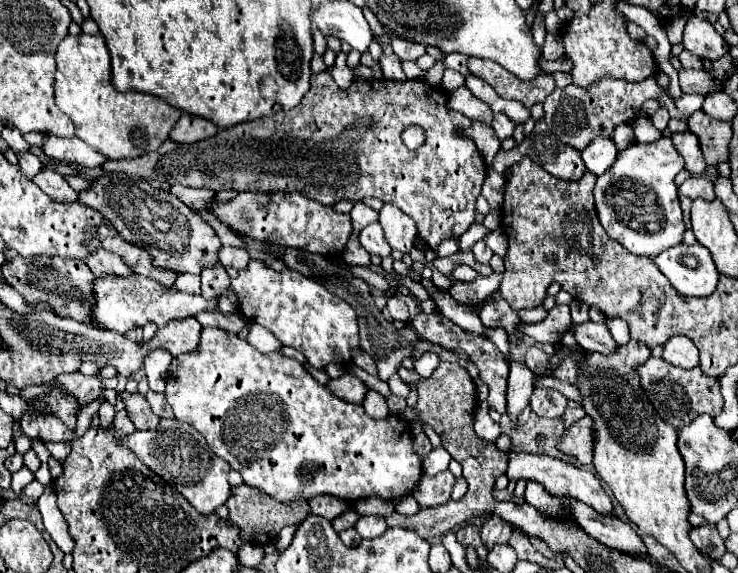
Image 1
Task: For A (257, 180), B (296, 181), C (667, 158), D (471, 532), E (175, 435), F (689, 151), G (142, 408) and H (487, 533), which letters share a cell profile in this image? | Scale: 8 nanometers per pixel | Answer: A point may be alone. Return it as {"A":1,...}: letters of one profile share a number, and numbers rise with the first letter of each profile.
{"A":1,"B":1,"C":2,"D":3,"E":4,"F":5,"G":6,"H":7}

